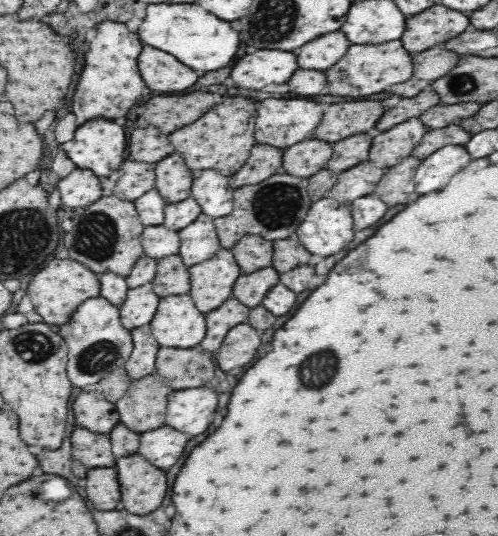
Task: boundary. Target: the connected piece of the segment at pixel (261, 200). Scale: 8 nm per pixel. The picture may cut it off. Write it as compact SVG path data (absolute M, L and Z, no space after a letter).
M276 174L260 184L238 188L234 192L234 212L214 220L222 248L232 248L244 234L258 234L269 241L288 238L312 206L313 200L306 188L306 180L290 174Z

